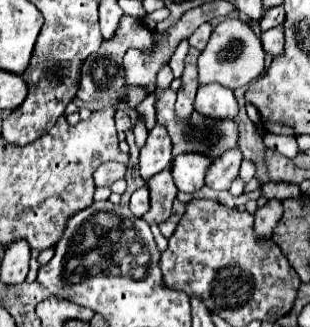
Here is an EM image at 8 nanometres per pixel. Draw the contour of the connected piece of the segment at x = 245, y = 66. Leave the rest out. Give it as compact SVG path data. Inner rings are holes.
M223 19L211 33L211 39L205 47L205 51L199 55L199 83L221 83L223 87L237 89L243 85L249 85L253 79L257 79L265 65L263 65L265 51L261 47L259 37L253 33L253 29L239 21L239 19Z

